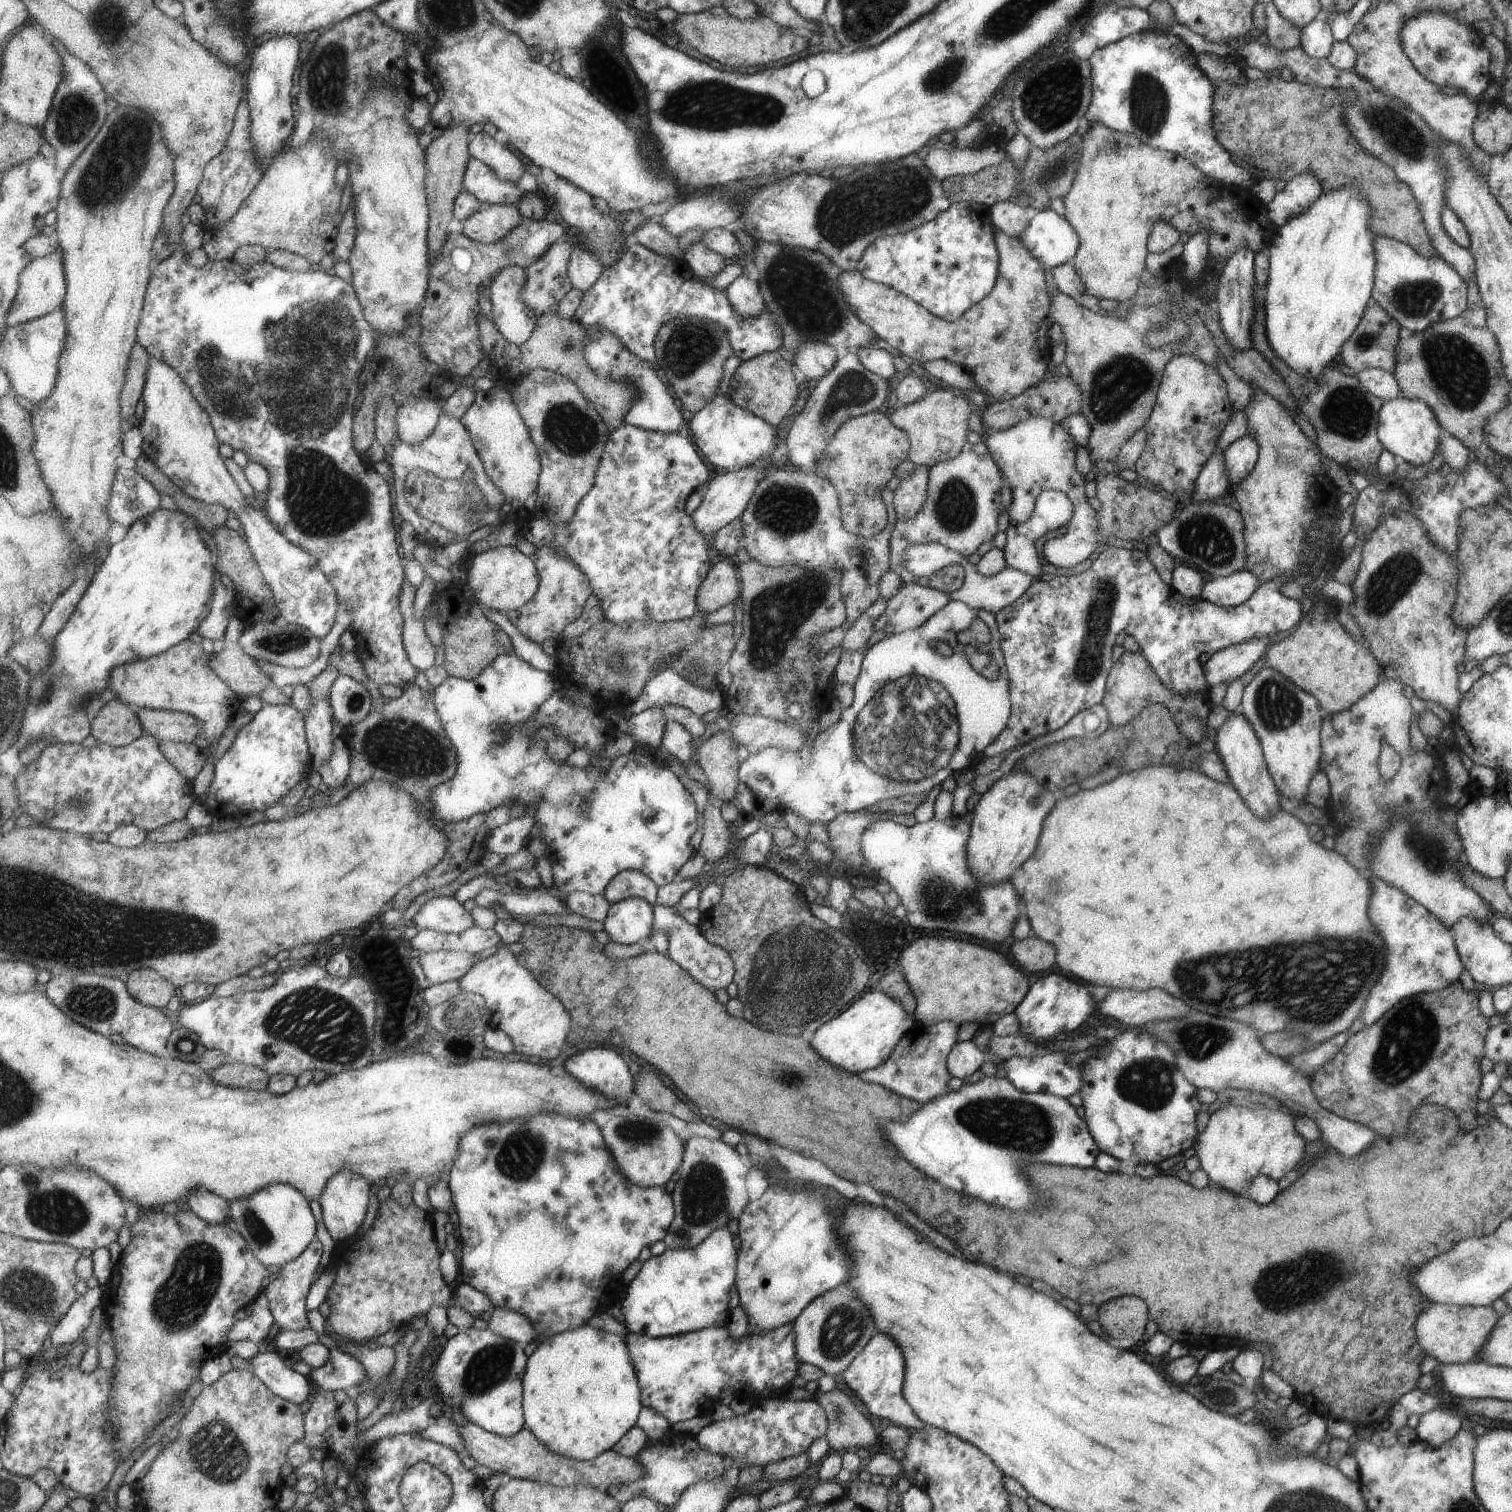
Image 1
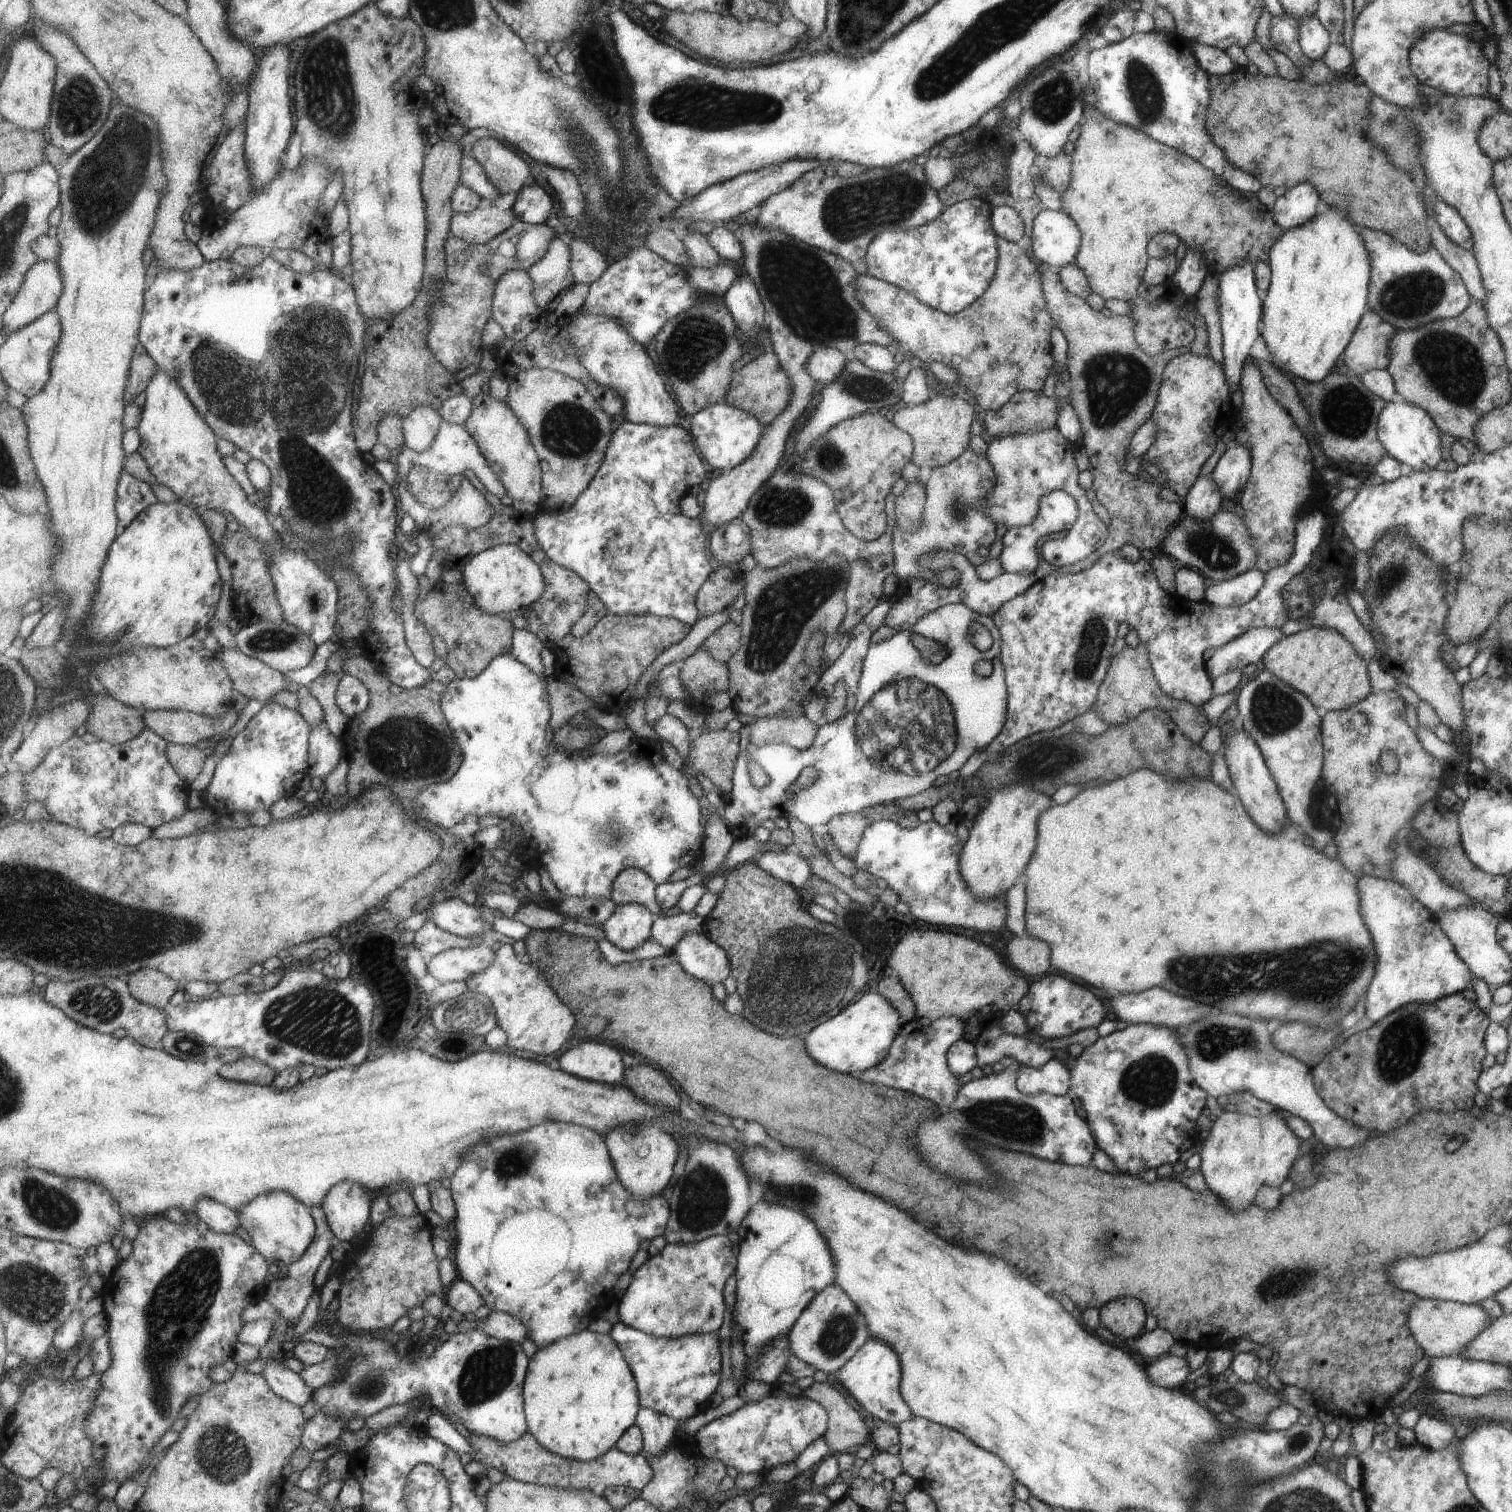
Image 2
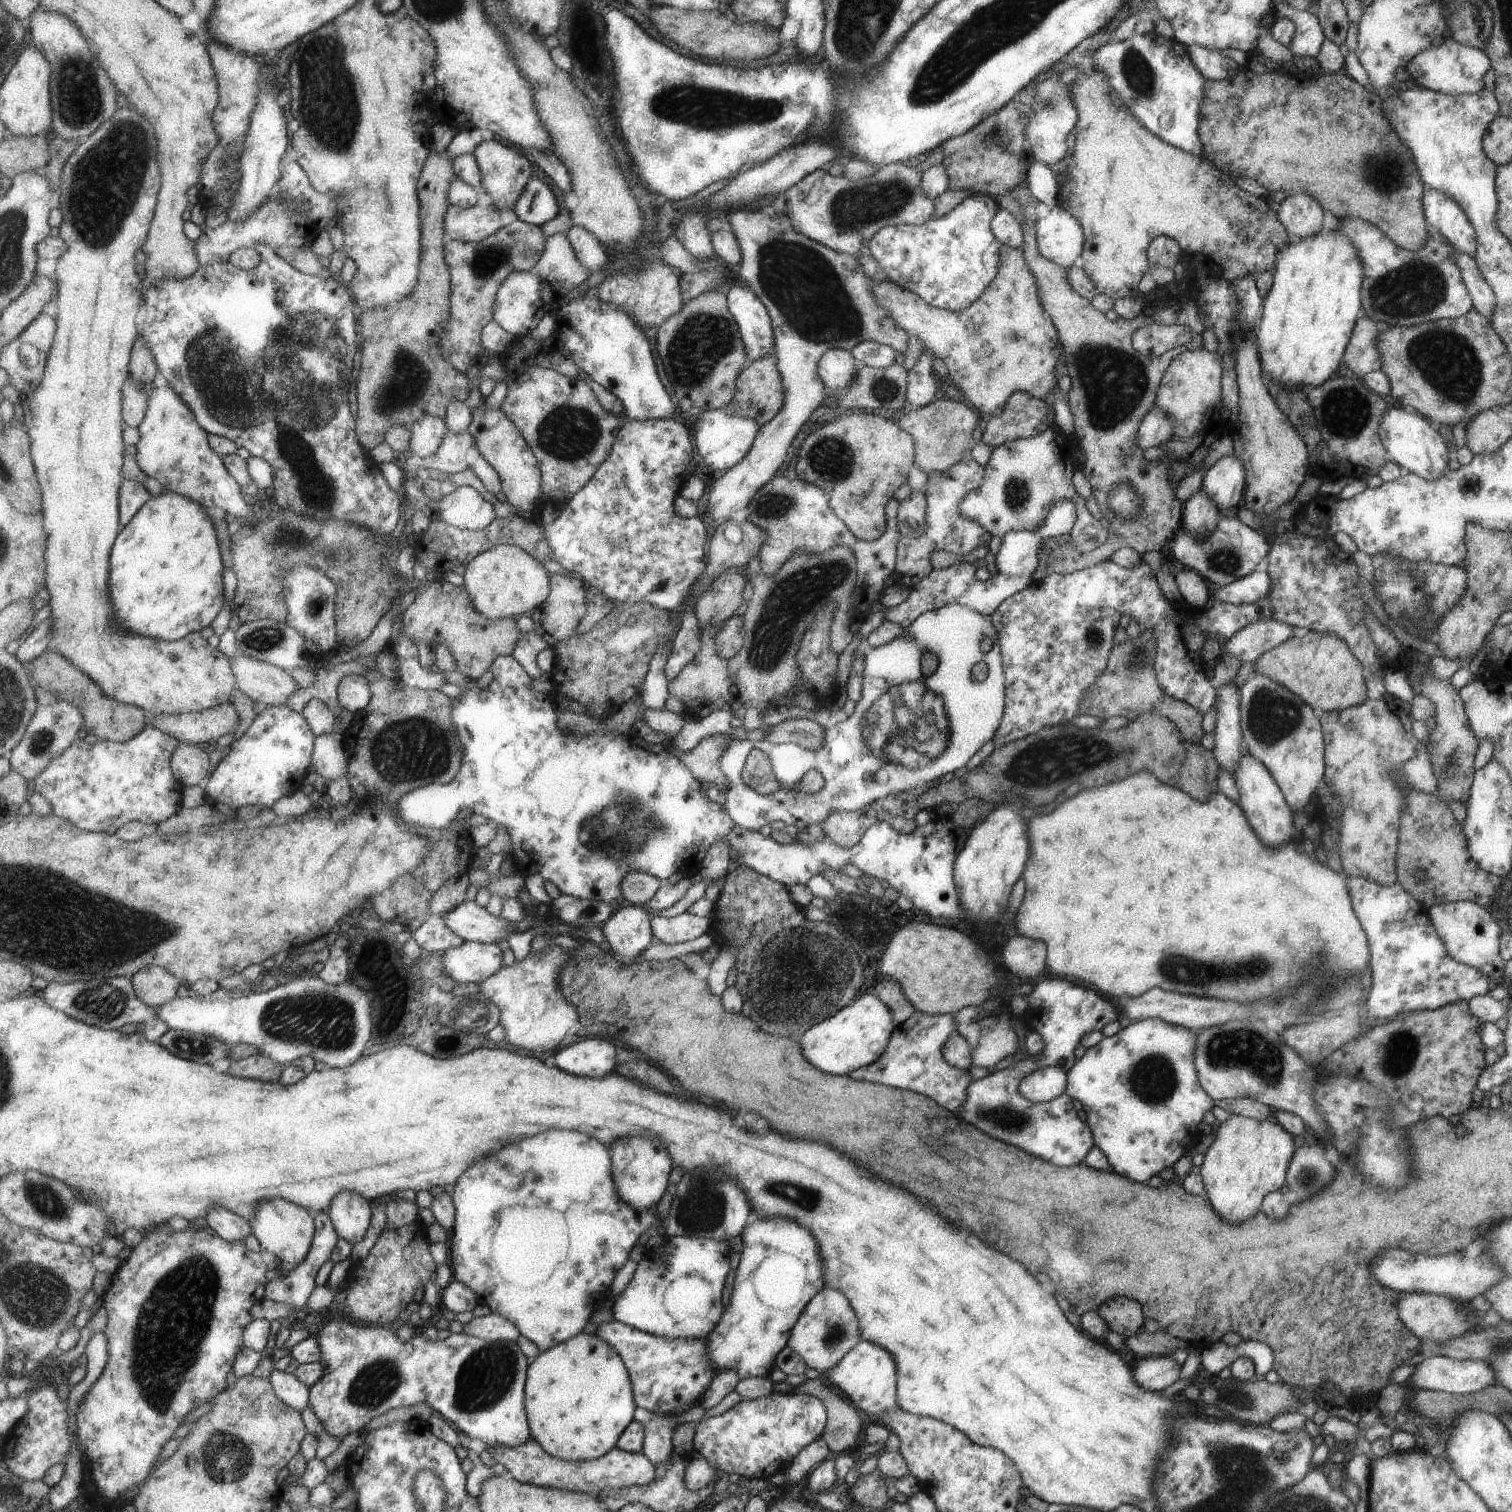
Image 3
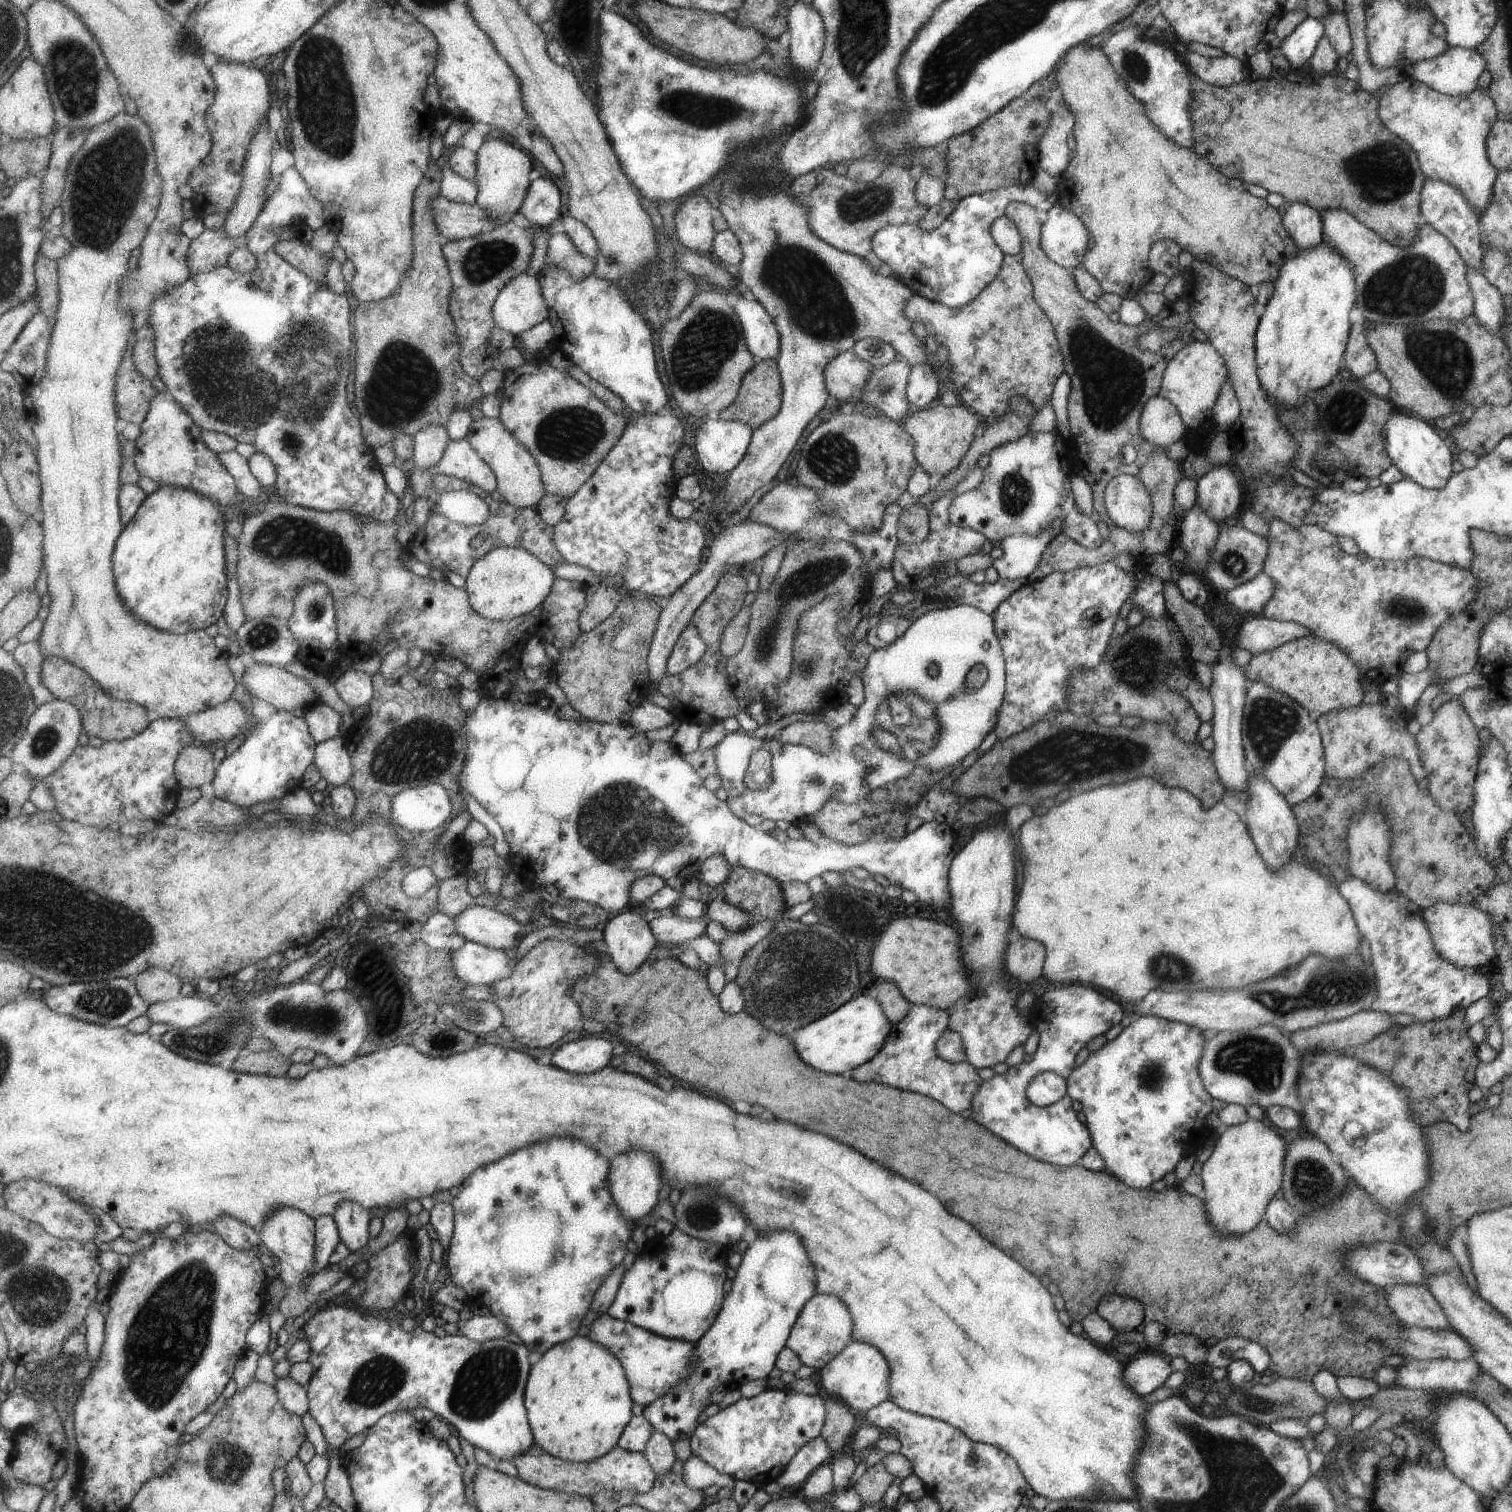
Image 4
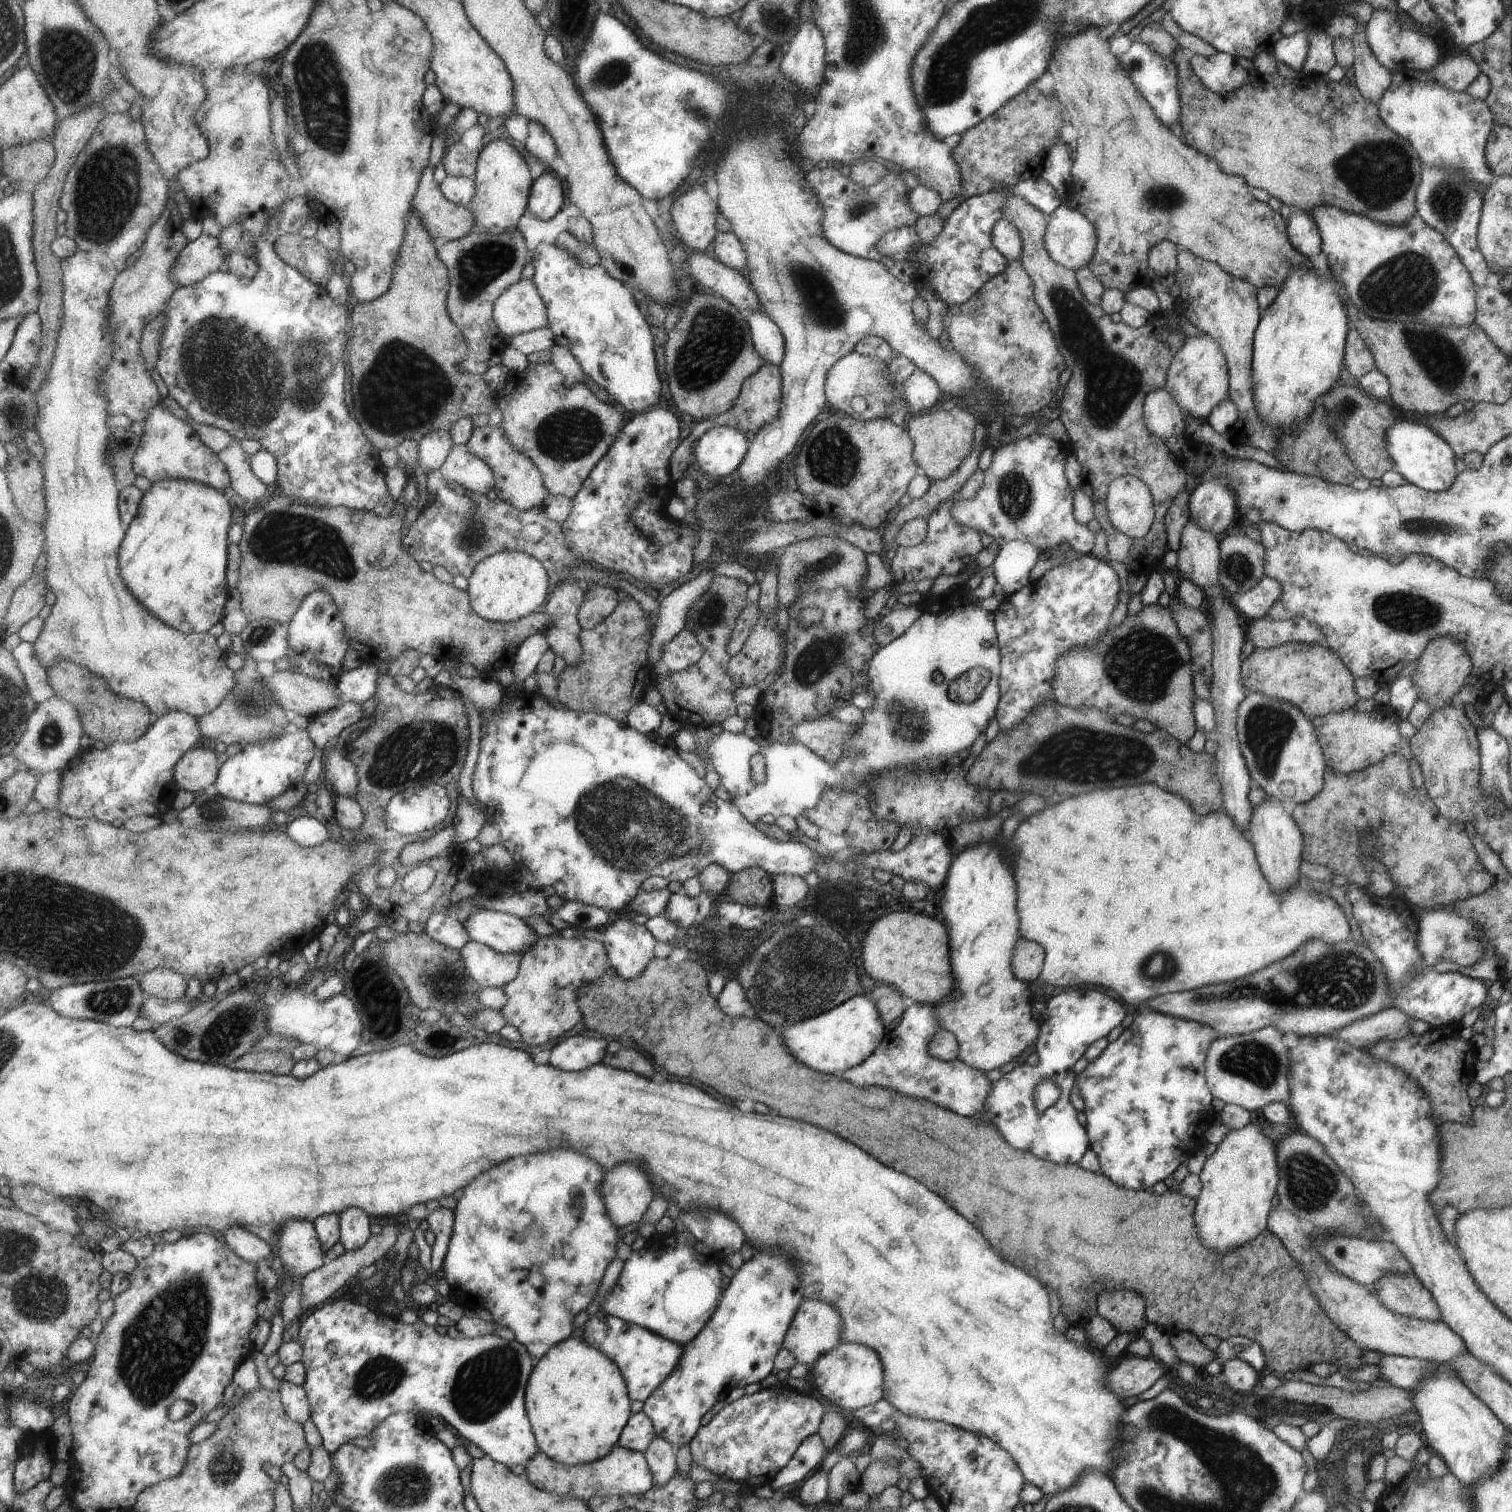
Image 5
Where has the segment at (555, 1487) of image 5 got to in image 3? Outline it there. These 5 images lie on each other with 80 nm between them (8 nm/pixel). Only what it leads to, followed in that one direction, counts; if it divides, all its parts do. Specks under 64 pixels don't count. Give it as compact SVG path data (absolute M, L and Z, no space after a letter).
M535 1438L529 1439L517 1448L498 1445L495 1448L488 1447L487 1450L495 1462L504 1465L509 1470L509 1476L518 1481L564 1491L587 1493L598 1498L608 1489L651 1486L657 1478L657 1466L648 1456L642 1452L627 1452L618 1446L601 1458L581 1462L563 1460L549 1454Z

